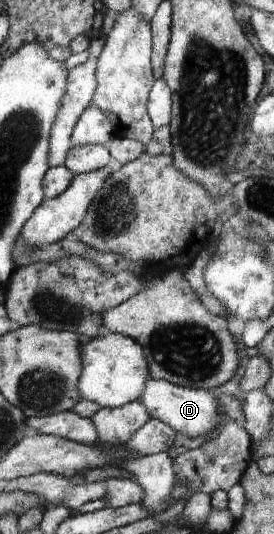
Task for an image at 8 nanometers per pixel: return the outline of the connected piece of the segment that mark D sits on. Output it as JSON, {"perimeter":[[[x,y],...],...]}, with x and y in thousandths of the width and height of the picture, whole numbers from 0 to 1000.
{"perimeter":[[[544,706],[504,749],[511,757],[522,757],[547,783],[580,787],[609,794],[639,811],[650,809],[686,818],[759,816],[796,794],[792,760],[799,757],[785,736],[752,728],[661,725],[591,710]]]}

